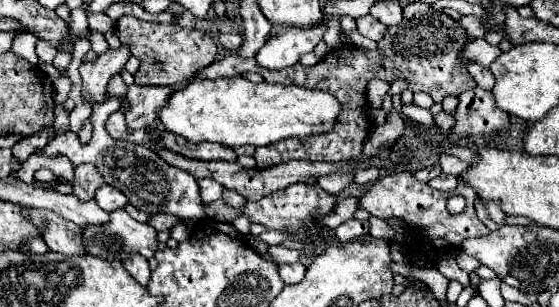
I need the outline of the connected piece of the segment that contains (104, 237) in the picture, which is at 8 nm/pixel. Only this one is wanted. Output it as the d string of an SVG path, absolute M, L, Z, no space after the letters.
M125 213L125 223L103 223L99 227L81 227L85 239L85 251L89 255L107 259L107 261L125 261L125 255L139 253L149 259L157 251L157 231L147 223L139 223Z

